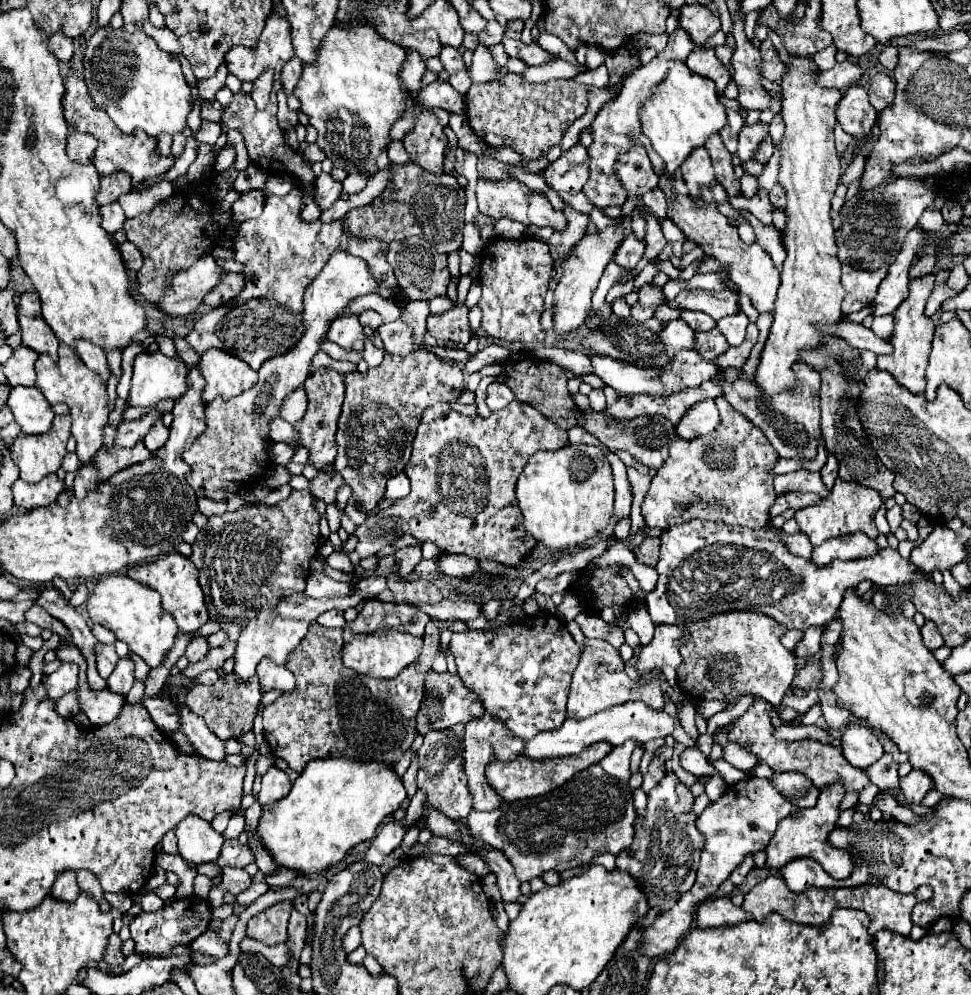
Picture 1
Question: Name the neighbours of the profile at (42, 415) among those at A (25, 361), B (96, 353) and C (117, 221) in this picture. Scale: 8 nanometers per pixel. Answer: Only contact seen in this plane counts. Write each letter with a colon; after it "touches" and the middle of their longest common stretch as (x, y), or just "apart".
A: touches (23, 385)
B: apart
C: apart

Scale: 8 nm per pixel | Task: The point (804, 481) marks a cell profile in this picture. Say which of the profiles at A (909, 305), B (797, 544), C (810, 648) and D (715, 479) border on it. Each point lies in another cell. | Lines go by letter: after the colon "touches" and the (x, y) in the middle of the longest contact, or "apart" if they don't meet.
A: apart
B: apart
C: apart
D: touches (773, 486)

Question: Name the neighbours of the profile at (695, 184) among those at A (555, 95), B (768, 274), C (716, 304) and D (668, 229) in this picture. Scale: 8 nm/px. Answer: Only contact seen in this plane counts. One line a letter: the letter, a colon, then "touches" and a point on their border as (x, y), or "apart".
A: apart
B: touches (690, 195)
C: apart
D: apart

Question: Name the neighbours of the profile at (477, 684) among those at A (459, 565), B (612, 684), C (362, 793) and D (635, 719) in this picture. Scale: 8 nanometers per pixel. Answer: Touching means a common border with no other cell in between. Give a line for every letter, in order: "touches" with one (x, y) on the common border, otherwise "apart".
A: apart
B: touches (570, 683)
C: apart
D: touches (544, 731)

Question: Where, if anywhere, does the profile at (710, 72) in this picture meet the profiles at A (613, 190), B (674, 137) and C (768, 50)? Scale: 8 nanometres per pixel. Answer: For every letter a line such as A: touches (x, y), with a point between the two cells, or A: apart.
A: touches (689, 53)
B: touches (704, 76)
C: apart

